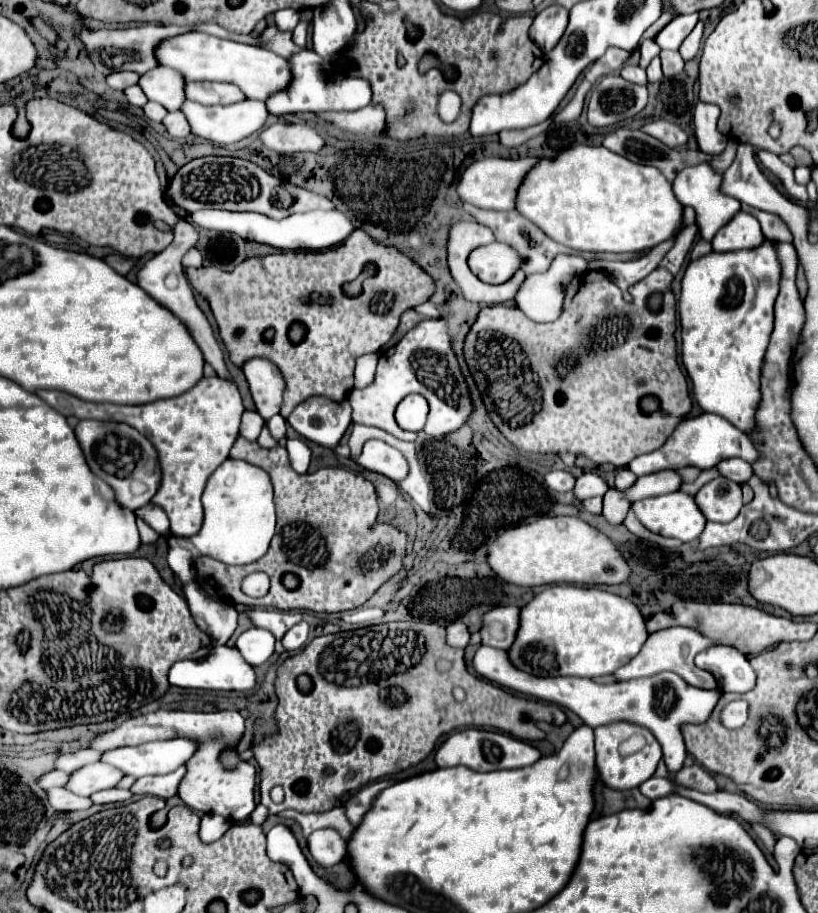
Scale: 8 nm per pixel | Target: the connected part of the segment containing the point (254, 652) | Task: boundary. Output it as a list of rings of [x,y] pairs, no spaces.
[[[253,627],[239,635],[237,649],[251,665],[263,665],[269,661],[269,657],[275,653],[275,637],[267,629]]]

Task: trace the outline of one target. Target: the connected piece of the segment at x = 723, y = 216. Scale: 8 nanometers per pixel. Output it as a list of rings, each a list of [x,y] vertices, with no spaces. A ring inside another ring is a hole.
[[[699,163],[695,167],[687,167],[683,171],[677,173],[675,181],[673,181],[673,192],[675,197],[687,205],[687,207],[693,207],[695,209],[695,215],[697,215],[697,227],[699,227],[699,233],[703,239],[711,241],[713,235],[717,233],[717,229],[721,229],[723,225],[727,225],[731,221],[731,217],[741,209],[741,203],[735,201],[733,197],[727,197],[723,191],[721,191],[721,179],[723,175],[717,173],[709,163]]]

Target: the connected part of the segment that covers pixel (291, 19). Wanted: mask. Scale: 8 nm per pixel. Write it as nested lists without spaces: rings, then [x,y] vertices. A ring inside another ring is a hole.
[[[291,8],[275,13],[275,27],[279,31],[293,31],[299,22],[300,12]]]

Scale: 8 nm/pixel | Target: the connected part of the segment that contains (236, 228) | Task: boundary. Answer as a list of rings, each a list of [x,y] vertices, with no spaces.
[[[205,209],[205,211],[199,211],[199,213],[191,213],[189,221],[195,223],[197,227],[237,233],[239,237],[243,237],[247,241],[257,241],[257,243],[265,243],[265,245],[271,245],[271,247],[277,247],[277,249],[287,249],[287,251],[327,249],[327,247],[339,245],[353,231],[353,225],[351,225],[349,217],[341,211],[337,211],[337,209],[295,213],[295,215],[289,215],[289,217],[279,219],[279,221],[271,219],[271,217],[263,217],[261,213],[231,213],[231,211]]]

